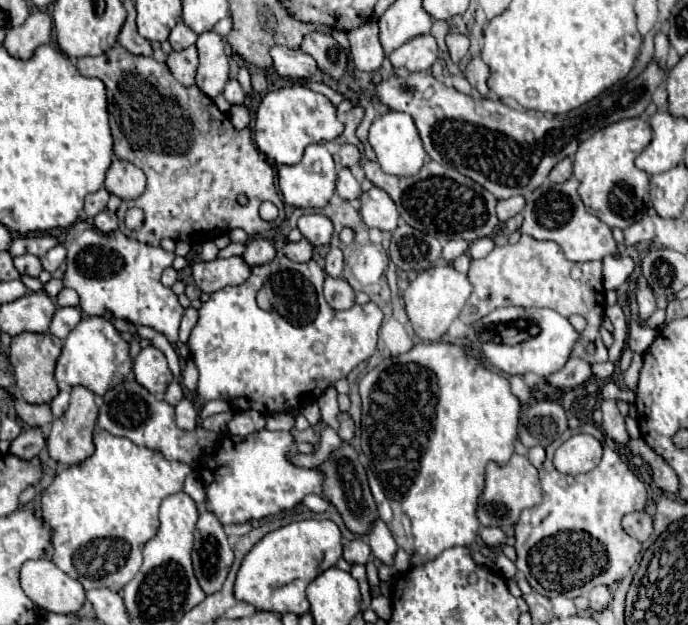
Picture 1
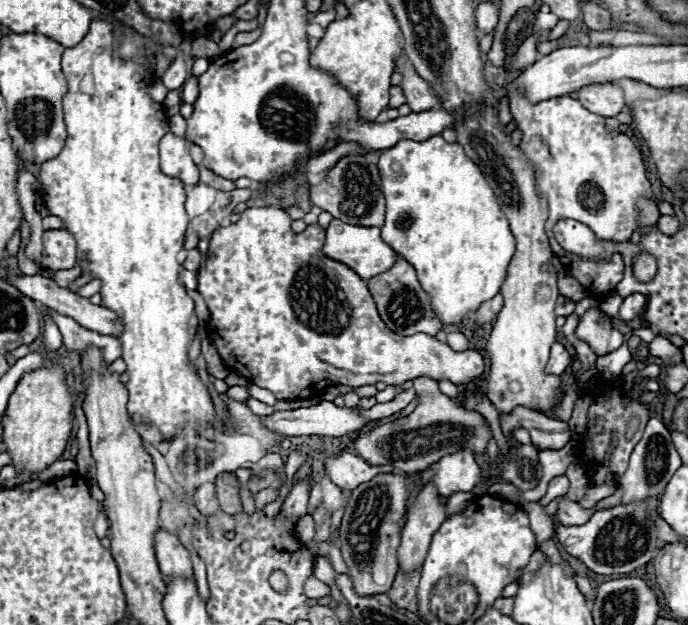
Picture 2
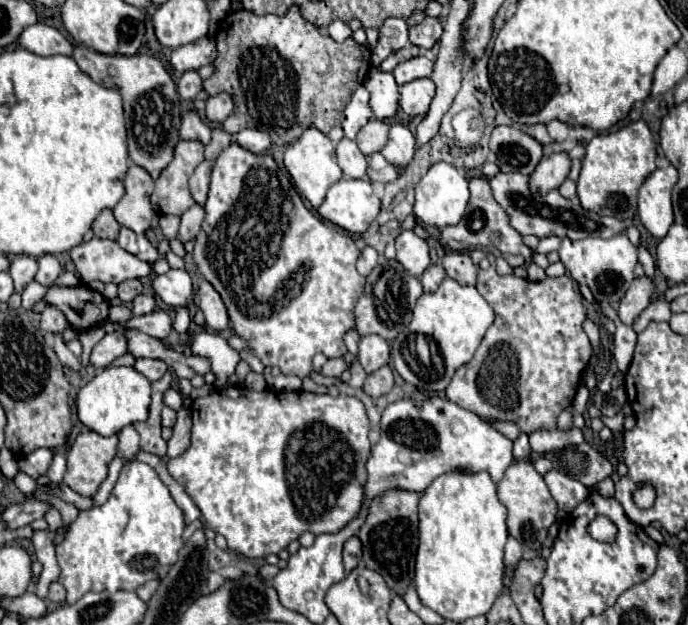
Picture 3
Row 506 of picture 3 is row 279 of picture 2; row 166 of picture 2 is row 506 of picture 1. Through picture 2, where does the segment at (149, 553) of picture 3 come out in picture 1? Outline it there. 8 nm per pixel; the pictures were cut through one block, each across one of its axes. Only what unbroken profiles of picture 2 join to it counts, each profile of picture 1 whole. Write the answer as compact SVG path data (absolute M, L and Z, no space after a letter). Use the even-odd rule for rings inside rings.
M96 430L94 434L96 452L86 462L70 466L56 474L54 482L42 494L42 520L50 526L54 556L52 562L76 578L84 590L90 588L110 588L120 592L142 566L142 546L154 538L158 532L158 508L164 498L182 490L184 478L190 474L190 466L182 462L166 460L160 452L136 446L128 438L118 438L106 434L106 430Z

